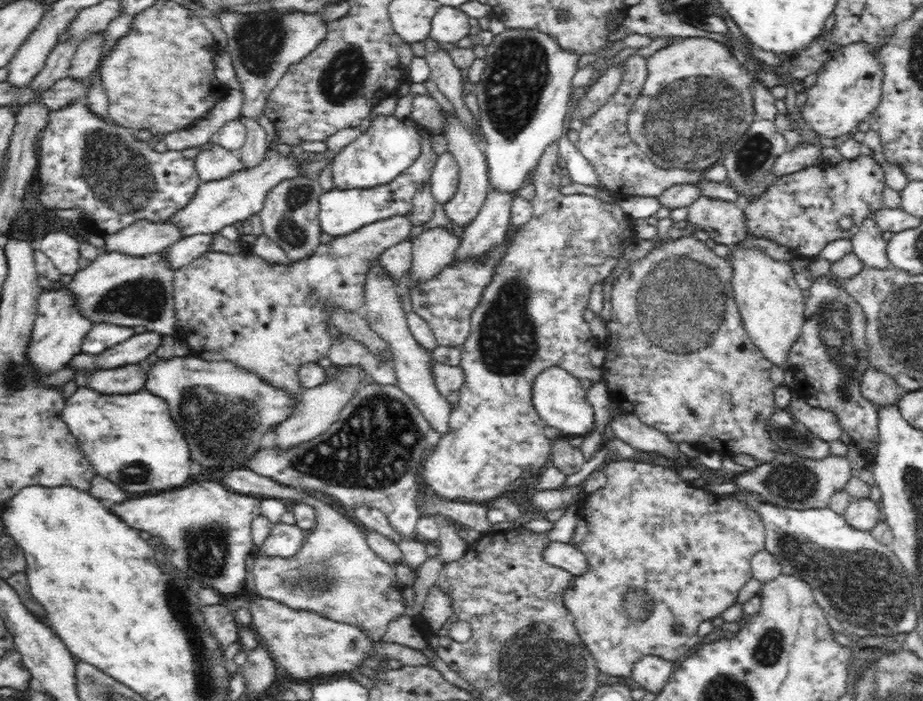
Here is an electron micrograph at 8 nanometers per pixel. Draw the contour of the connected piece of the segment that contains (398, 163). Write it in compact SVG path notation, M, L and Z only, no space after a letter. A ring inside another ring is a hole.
M374 115L365 125L362 134L356 137L350 144L333 152L331 162L331 178L334 189L372 188L378 185L391 183L398 175L402 175L416 159L419 158L422 147L422 137L416 124L400 122L393 115Z

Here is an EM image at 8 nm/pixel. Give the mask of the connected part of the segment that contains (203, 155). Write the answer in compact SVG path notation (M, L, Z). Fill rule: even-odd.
M215 144L210 150L200 152L195 157L195 167L201 180L205 182L224 180L225 177L232 176L243 169L238 155L218 144Z

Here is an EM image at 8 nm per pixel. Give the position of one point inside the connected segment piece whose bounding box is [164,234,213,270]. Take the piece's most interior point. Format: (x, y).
(183, 252)

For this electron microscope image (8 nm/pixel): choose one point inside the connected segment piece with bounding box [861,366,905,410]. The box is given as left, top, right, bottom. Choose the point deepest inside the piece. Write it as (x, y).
(879, 388)

